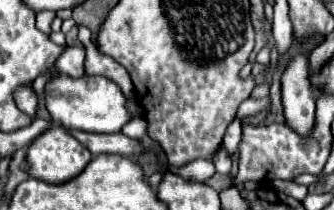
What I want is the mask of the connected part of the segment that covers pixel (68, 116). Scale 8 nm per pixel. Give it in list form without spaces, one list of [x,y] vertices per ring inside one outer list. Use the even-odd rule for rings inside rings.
[[[59,73],[55,81],[47,81],[43,87],[45,107],[51,113],[53,123],[61,123],[71,129],[89,133],[117,133],[127,121],[129,111],[125,109],[125,97],[121,89],[105,77],[71,77]]]

